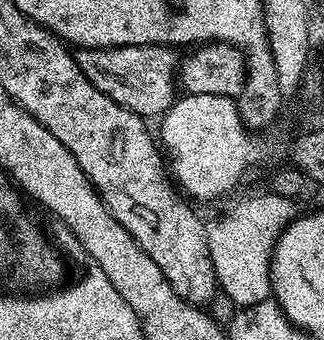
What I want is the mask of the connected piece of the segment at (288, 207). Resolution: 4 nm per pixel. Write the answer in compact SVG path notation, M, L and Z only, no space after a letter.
M268 191L256 197L247 197L227 209L215 222L207 225L209 255L213 259L215 279L222 296L232 306L246 307L268 300L272 296L271 256L275 241L285 231L285 227L295 220L296 202L279 193Z

